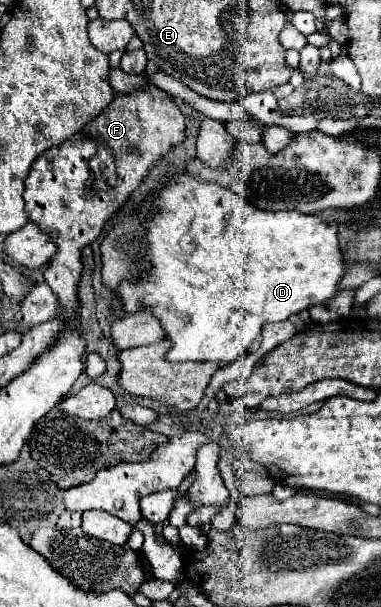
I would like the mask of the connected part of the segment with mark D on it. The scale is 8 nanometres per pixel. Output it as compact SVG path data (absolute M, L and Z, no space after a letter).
M170 167L168 169L170 177L164 181L164 187L160 195L156 195L156 205L160 207L160 213L154 215L142 215L142 221L148 229L148 261L152 263L152 269L148 277L130 283L122 281L120 285L120 299L122 299L122 311L124 313L136 313L140 309L152 307L154 315L162 321L162 327L166 331L166 337L174 343L168 351L170 361L220 361L220 363L234 363L238 361L252 345L252 341L260 335L260 329L264 323L272 321L286 321L292 315L298 315L300 311L306 311L314 305L322 305L328 299L336 297L340 291L340 281L346 273L346 259L338 247L338 225L336 223L326 223L318 215L302 215L298 211L258 211L256 207L250 207L244 199L236 197L232 191L226 191L226 187L220 187L216 183L200 183L194 177L186 175L180 169Z

